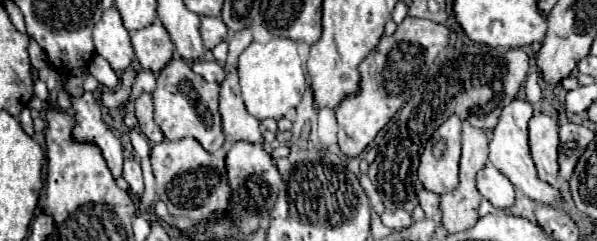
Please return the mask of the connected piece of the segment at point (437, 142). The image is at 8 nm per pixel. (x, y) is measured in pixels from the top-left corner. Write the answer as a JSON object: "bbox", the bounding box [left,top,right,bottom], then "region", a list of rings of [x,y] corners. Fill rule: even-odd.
{"bbox":[418,116,460,194],"region":[[[450,116],[428,140],[420,156],[418,178],[434,194],[452,192],[458,186],[460,162],[460,120]]]}

